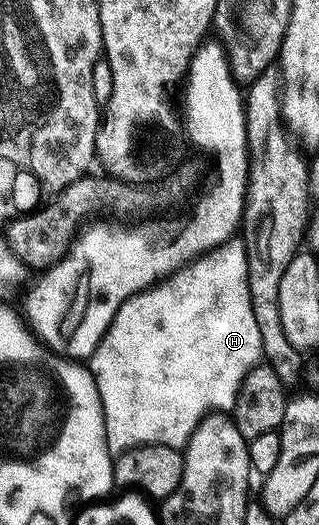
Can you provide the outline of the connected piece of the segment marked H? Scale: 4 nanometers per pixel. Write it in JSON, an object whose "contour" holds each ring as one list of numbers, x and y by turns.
{"contour":[[232,236,228,242,188,262,191,263,172,278,164,277,127,297,103,333,99,347,91,353,89,369,103,402,107,448,112,455,149,442,186,447,191,434,212,408,227,412,234,407,241,380,263,358,261,332,257,332,249,300,247,246,242,237]]}

